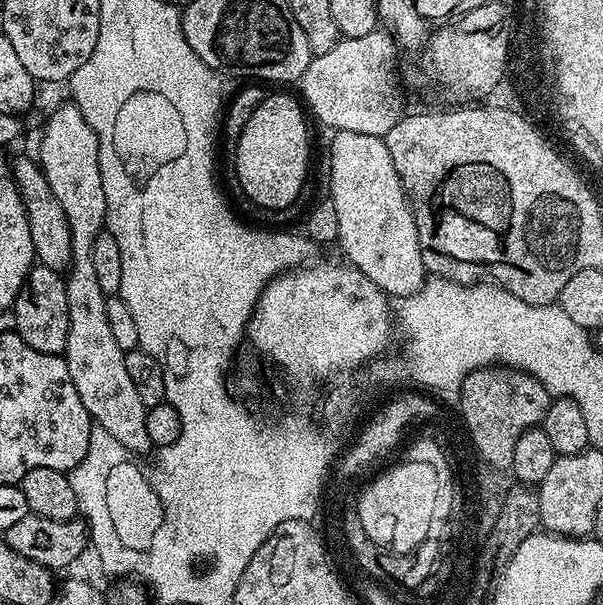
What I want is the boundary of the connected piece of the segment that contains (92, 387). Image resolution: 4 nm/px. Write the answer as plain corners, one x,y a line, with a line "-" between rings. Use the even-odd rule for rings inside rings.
74,104
60,106
48,118
44,126
44,134
39,135
40,153
38,161
44,170
46,180
50,180
50,188
54,188
54,196
58,196
58,204
62,204
62,212
66,212
66,220
70,224
70,244
72,245
72,265
66,271
66,304
70,312
70,332
66,340
63,358
68,365
70,380
74,380
74,388
78,388
78,397
86,404
86,412
93,423
103,433
109,434
122,448
126,448
134,456
144,456
147,450
153,449
150,436
146,433
146,412
148,407
142,404
138,391
134,389
130,375
126,373
125,351
118,348
114,335
110,333
110,324
106,320
106,295
98,285
98,275
94,272
94,263
90,256
90,248
94,248
94,240
105,229
108,221
108,205
106,192
102,192
102,168
100,167
100,145
98,136
90,124
86,124
86,116

